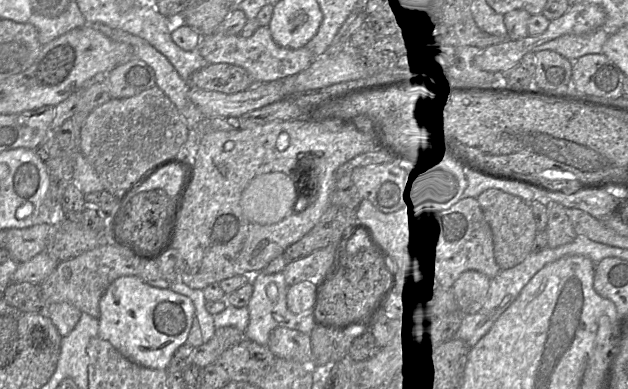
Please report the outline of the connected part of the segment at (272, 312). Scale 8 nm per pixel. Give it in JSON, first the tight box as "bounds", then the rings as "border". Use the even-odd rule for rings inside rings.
{"bounds":[244,272,314,346],"border":[[[260,272],[258,275],[253,275],[248,283],[252,283],[253,293],[247,306],[249,311],[249,324],[244,331],[247,340],[267,346],[271,332],[277,327],[296,330],[304,334],[309,334],[310,336],[314,325],[309,310],[295,315],[287,308],[286,296],[289,286],[285,282],[282,272],[271,275]]]}

